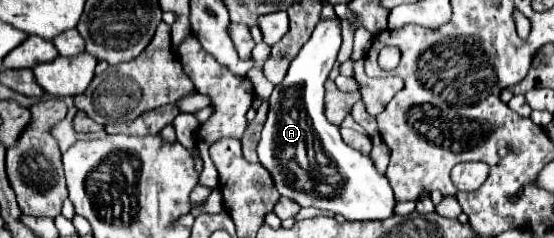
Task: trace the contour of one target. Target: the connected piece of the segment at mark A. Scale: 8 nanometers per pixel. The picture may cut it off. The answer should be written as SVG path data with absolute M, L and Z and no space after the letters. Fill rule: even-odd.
M338 18L328 22L318 22L312 38L300 48L296 58L290 62L286 78L274 86L270 96L268 116L262 128L262 136L258 142L258 160L270 172L276 190L280 196L286 196L300 206L314 206L320 210L332 210L336 214L346 216L348 220L384 220L394 214L394 192L390 188L388 178L378 174L372 160L358 150L350 148L342 136L340 128L330 124L324 114L324 82L336 62L336 54L340 50L340 24Z

